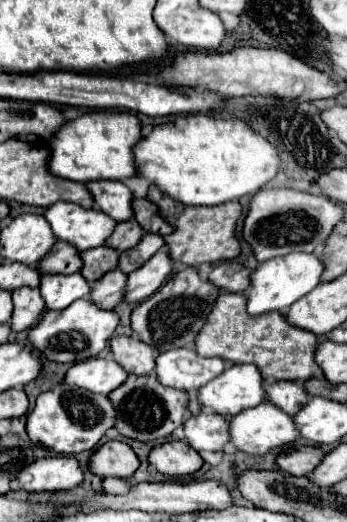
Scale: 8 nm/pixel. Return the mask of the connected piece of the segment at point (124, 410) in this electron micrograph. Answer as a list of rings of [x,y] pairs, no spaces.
[[[129,375],[125,383],[109,393],[109,399],[117,411],[113,429],[117,429],[117,433],[125,439],[137,441],[155,441],[169,437],[177,427],[183,425],[183,413],[187,411],[187,393],[163,387],[153,375]]]

